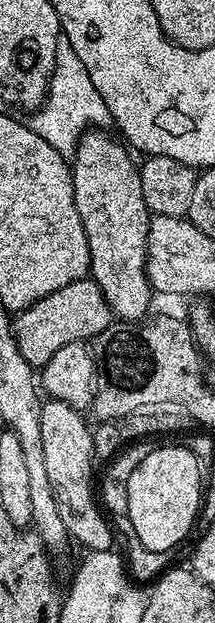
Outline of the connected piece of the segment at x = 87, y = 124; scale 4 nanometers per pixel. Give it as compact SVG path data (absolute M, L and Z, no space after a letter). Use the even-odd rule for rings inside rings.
M66 40L57 44L55 67L51 73L51 82L47 85L47 97L42 106L30 115L29 125L41 140L53 144L57 152L65 156L74 155L75 146L86 130L107 128L112 125L109 108L105 108L105 100L101 100L101 92L93 88L93 80L89 80L89 72L85 72L85 64L73 52Z

